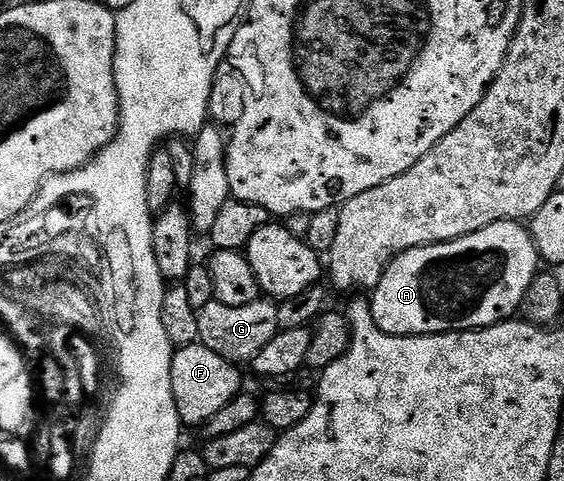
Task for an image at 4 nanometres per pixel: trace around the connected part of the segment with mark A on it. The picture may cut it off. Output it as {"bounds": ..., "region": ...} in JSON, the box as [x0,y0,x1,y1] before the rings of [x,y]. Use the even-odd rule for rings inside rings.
{"bounds":[371,221,542,335],"region":[[[498,221],[494,225],[486,225],[486,229],[478,229],[478,233],[470,233],[466,237],[458,237],[454,241],[431,243],[425,247],[415,247],[404,251],[385,269],[383,277],[380,278],[378,285],[371,292],[372,316],[376,327],[385,331],[387,335],[443,335],[445,331],[479,331],[482,327],[493,327],[496,323],[511,320],[519,312],[522,301],[526,297],[526,289],[530,289],[530,285],[541,267],[542,260],[536,251],[531,230],[520,221],[515,223]]]}

